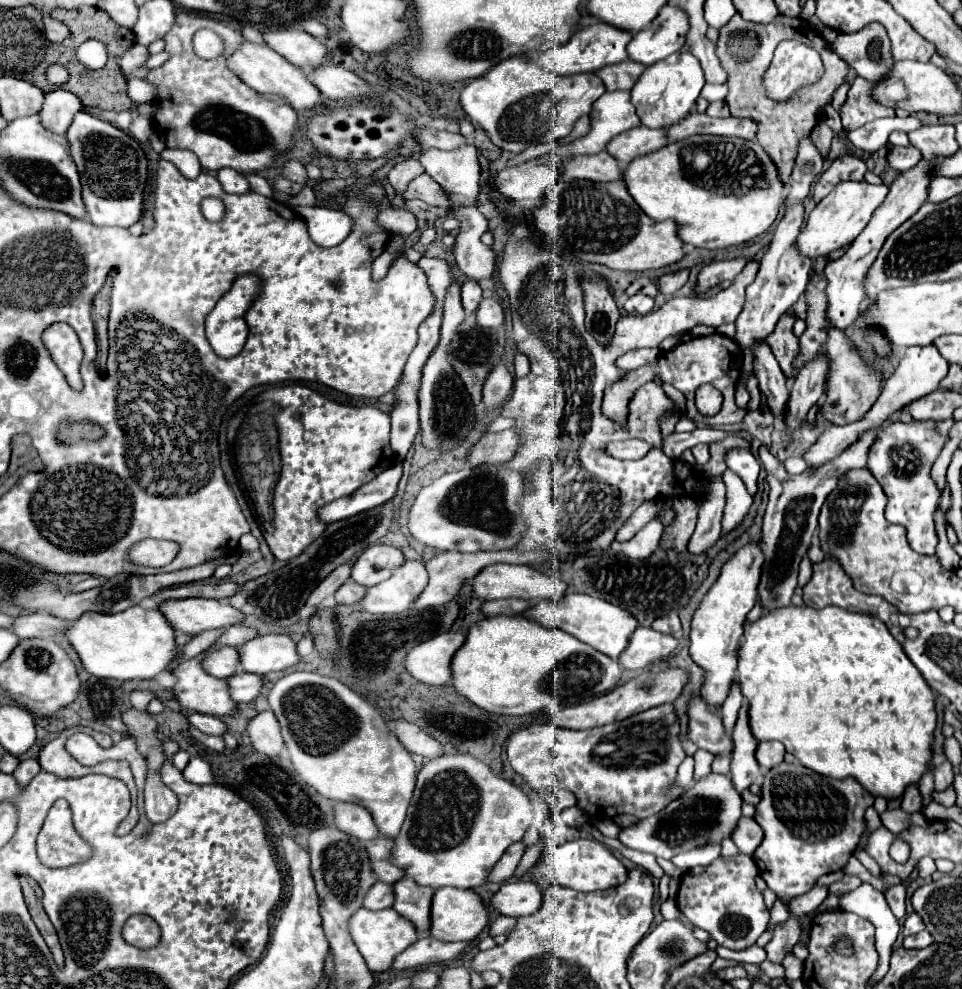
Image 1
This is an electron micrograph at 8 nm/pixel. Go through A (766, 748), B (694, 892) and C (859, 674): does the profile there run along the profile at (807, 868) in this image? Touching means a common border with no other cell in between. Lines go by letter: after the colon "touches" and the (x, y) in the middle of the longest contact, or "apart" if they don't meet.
A: touches (773, 766)
B: touches (755, 865)
C: touches (836, 778)

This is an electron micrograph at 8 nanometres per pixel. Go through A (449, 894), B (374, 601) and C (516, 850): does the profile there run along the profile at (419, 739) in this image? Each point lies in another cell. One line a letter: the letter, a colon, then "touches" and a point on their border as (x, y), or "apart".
A: apart
B: apart
C: apart

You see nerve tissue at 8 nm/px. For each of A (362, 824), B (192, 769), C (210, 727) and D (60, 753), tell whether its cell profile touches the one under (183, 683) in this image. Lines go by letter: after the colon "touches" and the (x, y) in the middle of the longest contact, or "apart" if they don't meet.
A: apart
B: apart
C: touches (205, 713)
D: apart

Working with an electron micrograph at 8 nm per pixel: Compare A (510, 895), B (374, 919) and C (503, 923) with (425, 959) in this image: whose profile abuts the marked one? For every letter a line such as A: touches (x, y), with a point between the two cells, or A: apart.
A: apart
B: touches (403, 951)
C: apart

